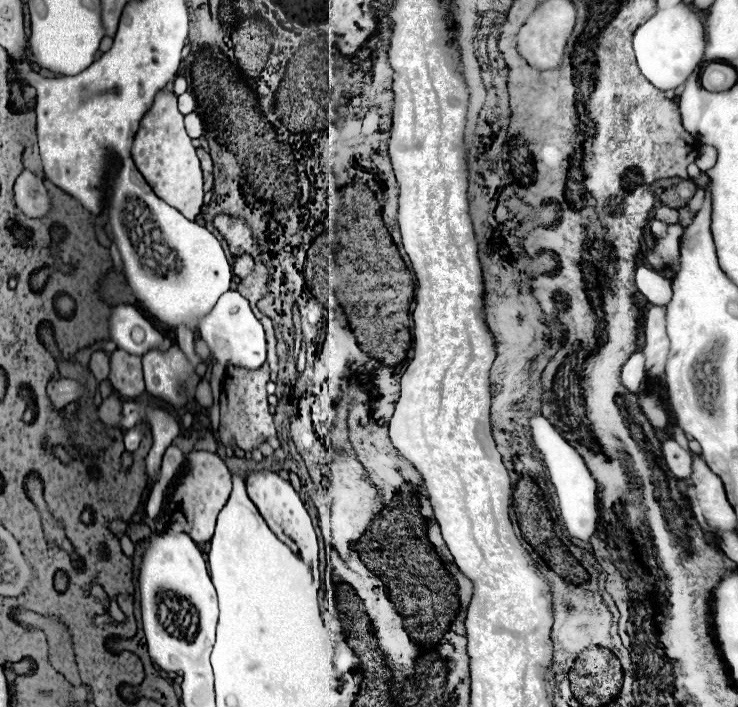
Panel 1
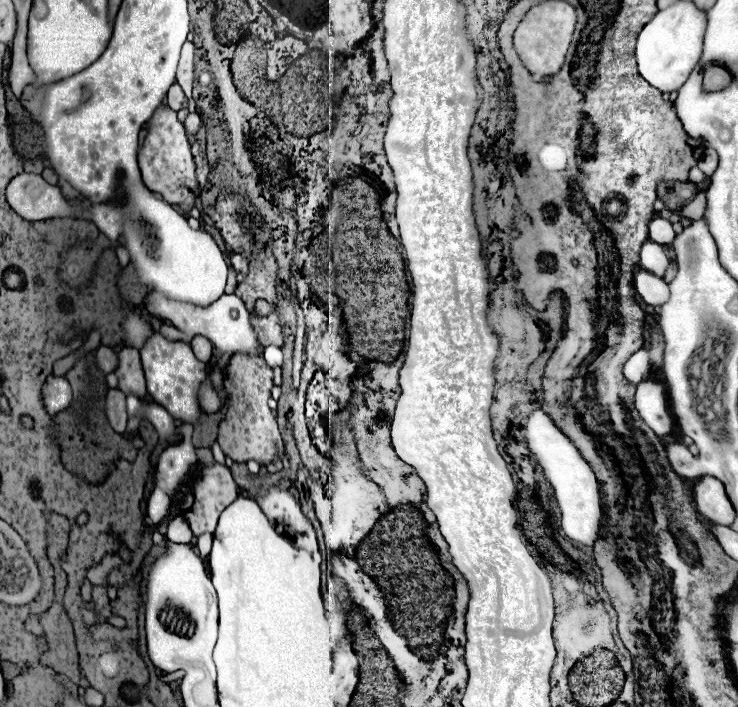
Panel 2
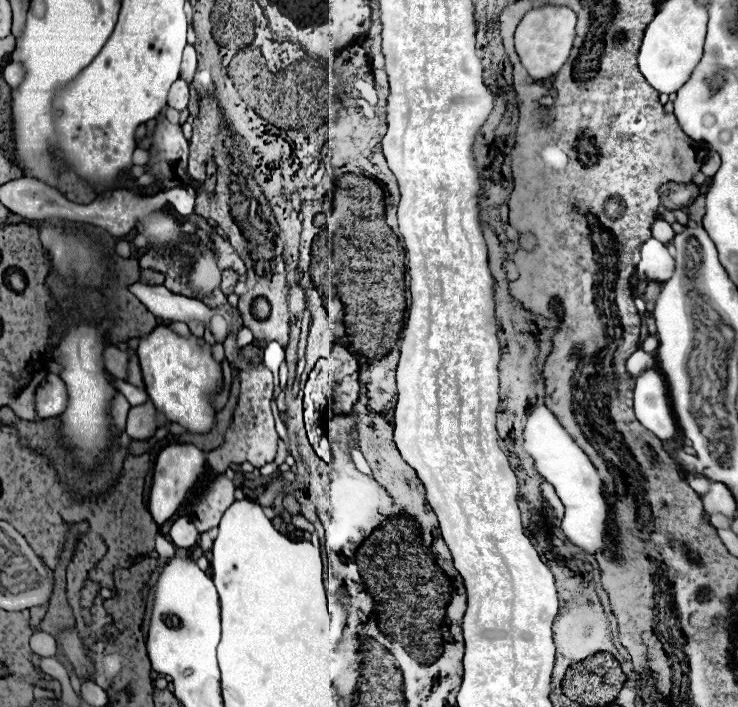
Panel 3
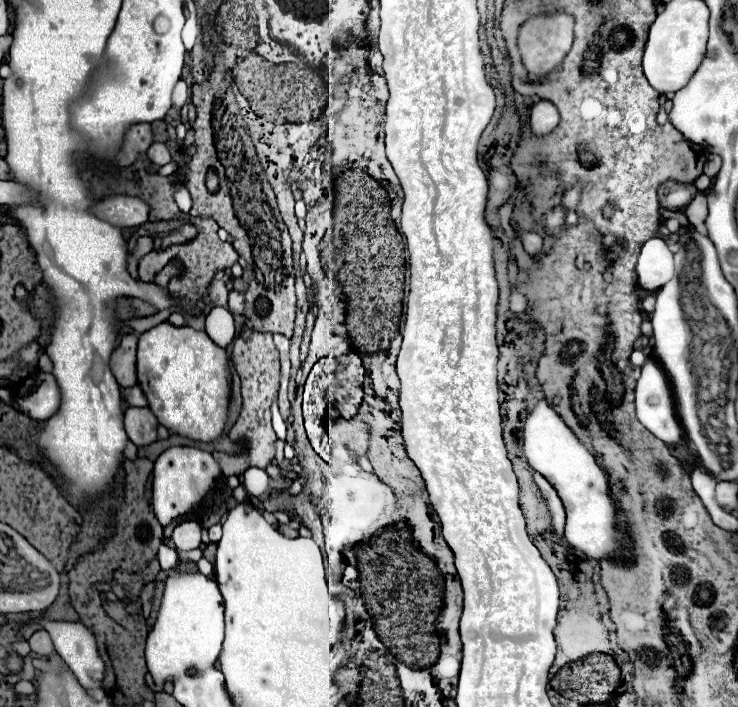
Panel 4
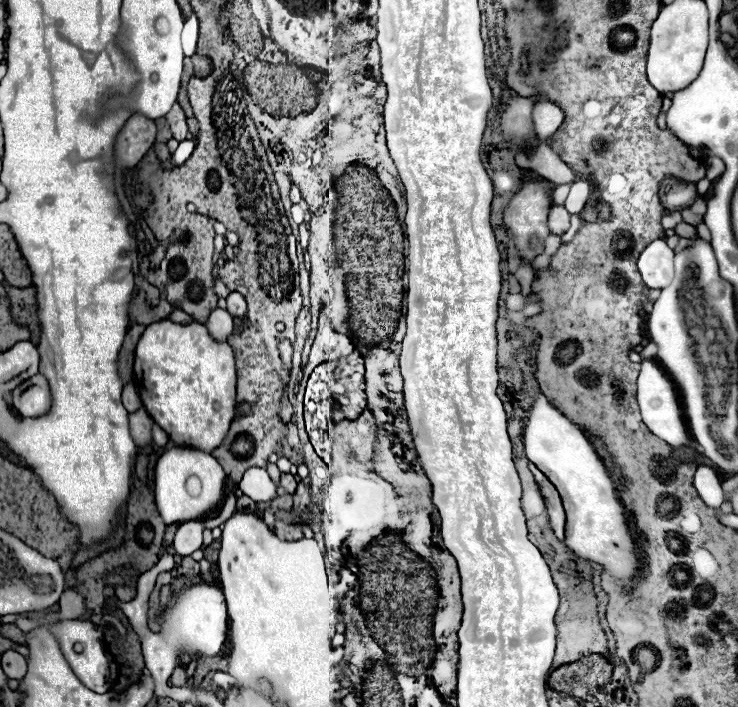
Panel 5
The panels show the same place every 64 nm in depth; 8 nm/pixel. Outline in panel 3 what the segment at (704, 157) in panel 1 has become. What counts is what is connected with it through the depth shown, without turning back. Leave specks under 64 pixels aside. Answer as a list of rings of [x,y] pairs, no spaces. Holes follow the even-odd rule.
[[[710,151],[707,155],[706,162],[702,164],[702,174],[704,176],[714,176],[721,165],[721,158],[715,151]],[[714,154],[714,156],[712,156]]]

